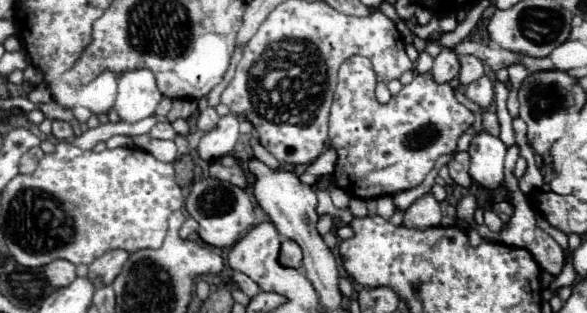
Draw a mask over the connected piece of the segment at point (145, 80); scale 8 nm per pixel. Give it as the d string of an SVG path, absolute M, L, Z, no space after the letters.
M128 70L118 76L118 96L116 112L124 122L138 122L154 114L160 104L162 94L156 86L152 70Z

